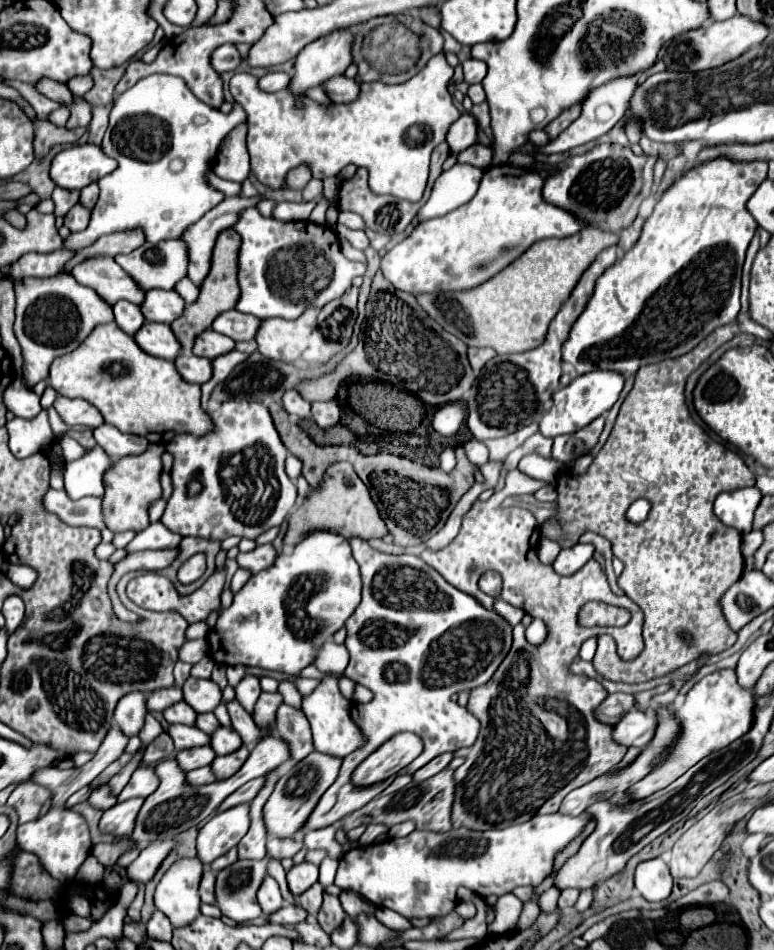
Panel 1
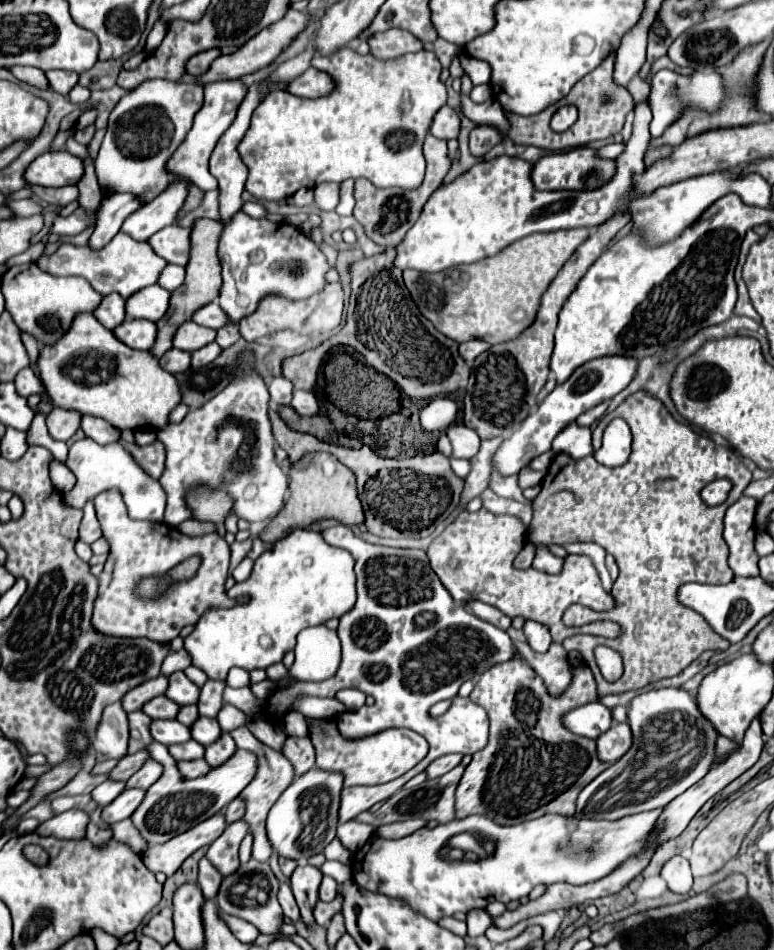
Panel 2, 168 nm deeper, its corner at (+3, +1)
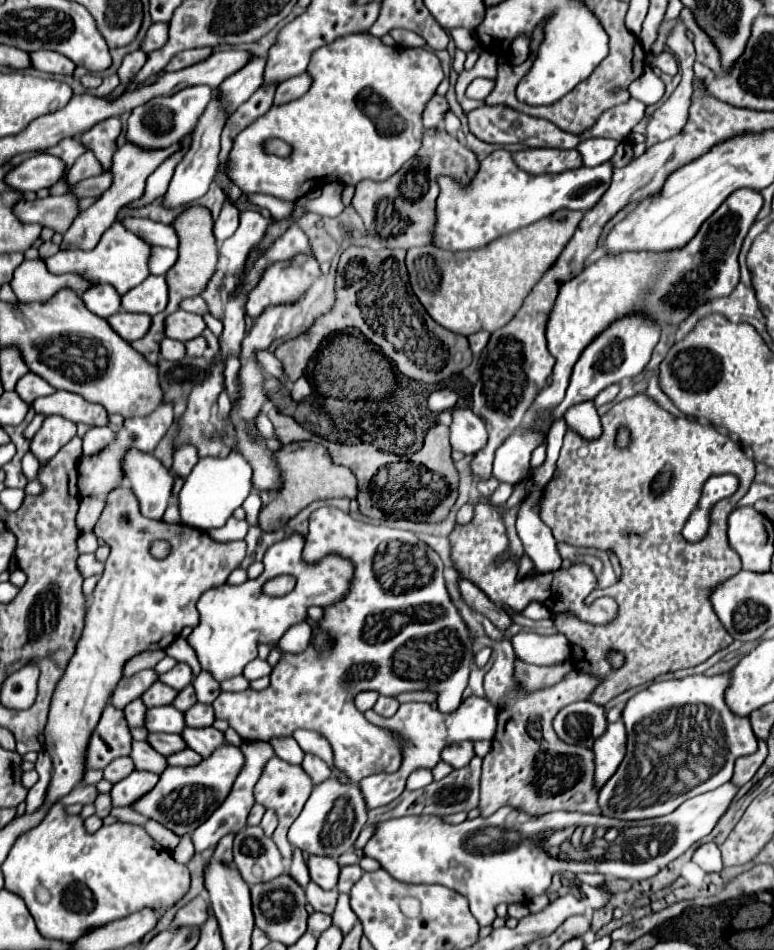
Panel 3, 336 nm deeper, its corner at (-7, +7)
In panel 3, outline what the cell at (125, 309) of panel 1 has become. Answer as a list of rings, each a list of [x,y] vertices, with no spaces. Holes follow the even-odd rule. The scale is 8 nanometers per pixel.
[[[91,284],[85,292],[79,294],[83,304],[97,316],[107,318],[121,308],[121,296],[109,284]]]

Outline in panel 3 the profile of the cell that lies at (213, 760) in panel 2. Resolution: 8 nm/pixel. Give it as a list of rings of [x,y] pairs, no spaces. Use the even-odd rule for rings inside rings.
[[[211,726],[209,728],[183,728],[181,738],[187,744],[187,748],[195,750],[203,758],[207,758],[217,746],[223,744],[223,732]]]

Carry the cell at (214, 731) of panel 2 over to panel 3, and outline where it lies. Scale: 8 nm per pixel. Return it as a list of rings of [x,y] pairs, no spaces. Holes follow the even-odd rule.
[[[199,702],[193,704],[183,716],[185,716],[185,724],[193,726],[193,728],[205,728],[205,726],[211,726],[215,722],[213,708],[207,704],[199,704]]]

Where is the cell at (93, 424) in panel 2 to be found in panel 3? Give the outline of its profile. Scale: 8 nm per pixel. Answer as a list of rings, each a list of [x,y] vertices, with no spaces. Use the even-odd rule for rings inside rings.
[[[55,392],[51,396],[37,398],[33,402],[37,414],[43,416],[63,416],[71,422],[85,422],[89,426],[107,426],[107,412],[103,406],[87,402],[73,392]]]

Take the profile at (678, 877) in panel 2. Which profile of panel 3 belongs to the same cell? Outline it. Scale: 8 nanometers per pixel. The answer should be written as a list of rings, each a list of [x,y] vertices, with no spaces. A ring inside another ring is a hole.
[[[703,844],[697,848],[693,862],[699,864],[703,870],[707,872],[721,872],[723,870],[723,862],[721,862],[721,850],[717,844]]]

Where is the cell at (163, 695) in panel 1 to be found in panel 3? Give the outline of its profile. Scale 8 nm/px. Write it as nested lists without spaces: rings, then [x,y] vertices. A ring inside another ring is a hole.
[[[141,670],[133,676],[121,678],[109,698],[109,704],[117,706],[117,708],[127,706],[127,702],[133,702],[133,698],[139,698],[157,678],[159,676],[155,674],[155,670]]]

